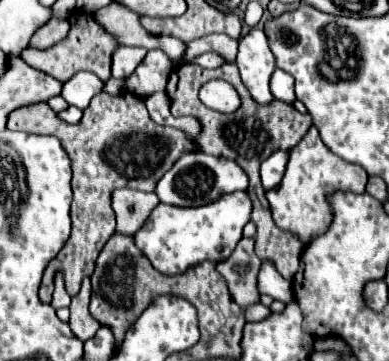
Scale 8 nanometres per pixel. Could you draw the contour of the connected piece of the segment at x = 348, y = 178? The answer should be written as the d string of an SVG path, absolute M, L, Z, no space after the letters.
M311 126L301 142L291 150L287 172L279 186L267 192L273 220L281 230L297 234L303 244L309 244L313 236L319 236L327 230L333 218L329 196L335 194L335 190L363 194L367 178L369 176L361 166L345 162L337 154L331 154L331 150L327 150L327 146L321 142L317 128Z

